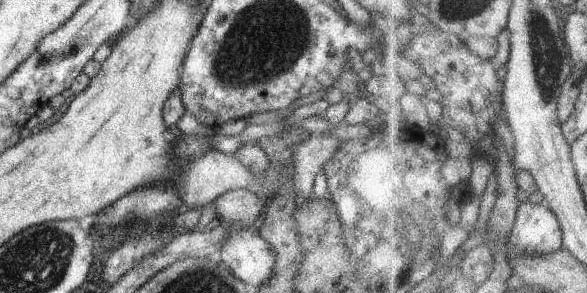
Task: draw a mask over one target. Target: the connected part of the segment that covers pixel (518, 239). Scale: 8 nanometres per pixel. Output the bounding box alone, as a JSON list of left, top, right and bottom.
[511,199,565,256]

